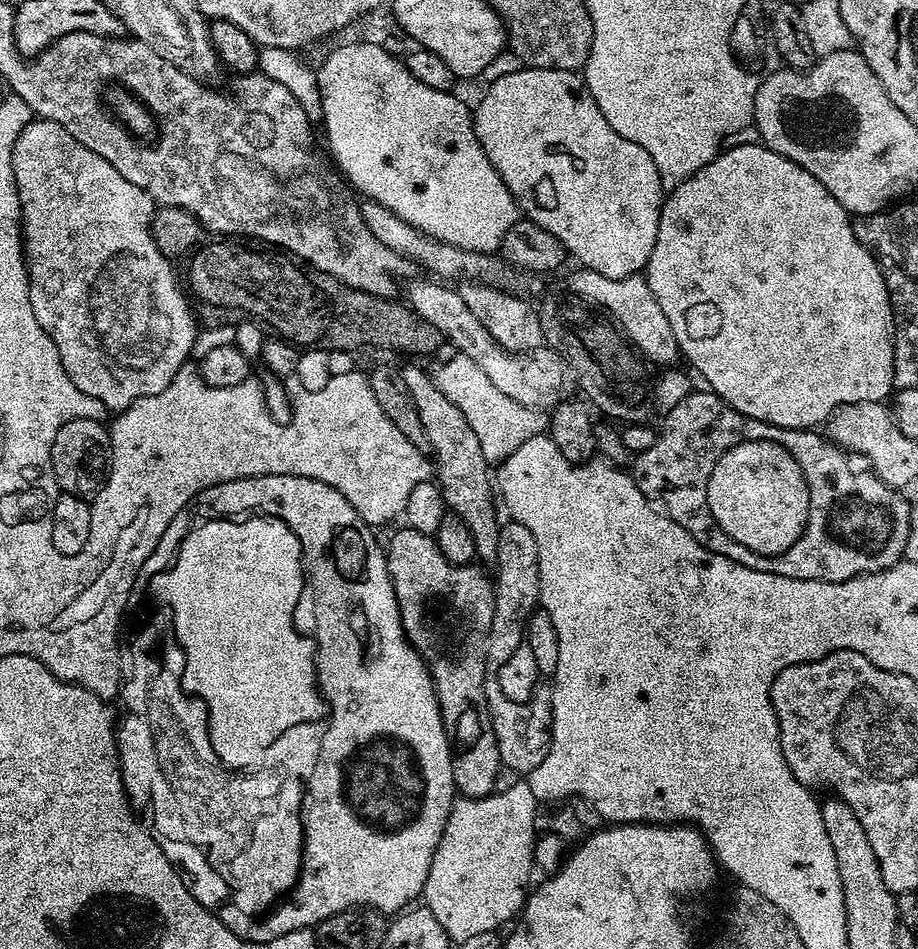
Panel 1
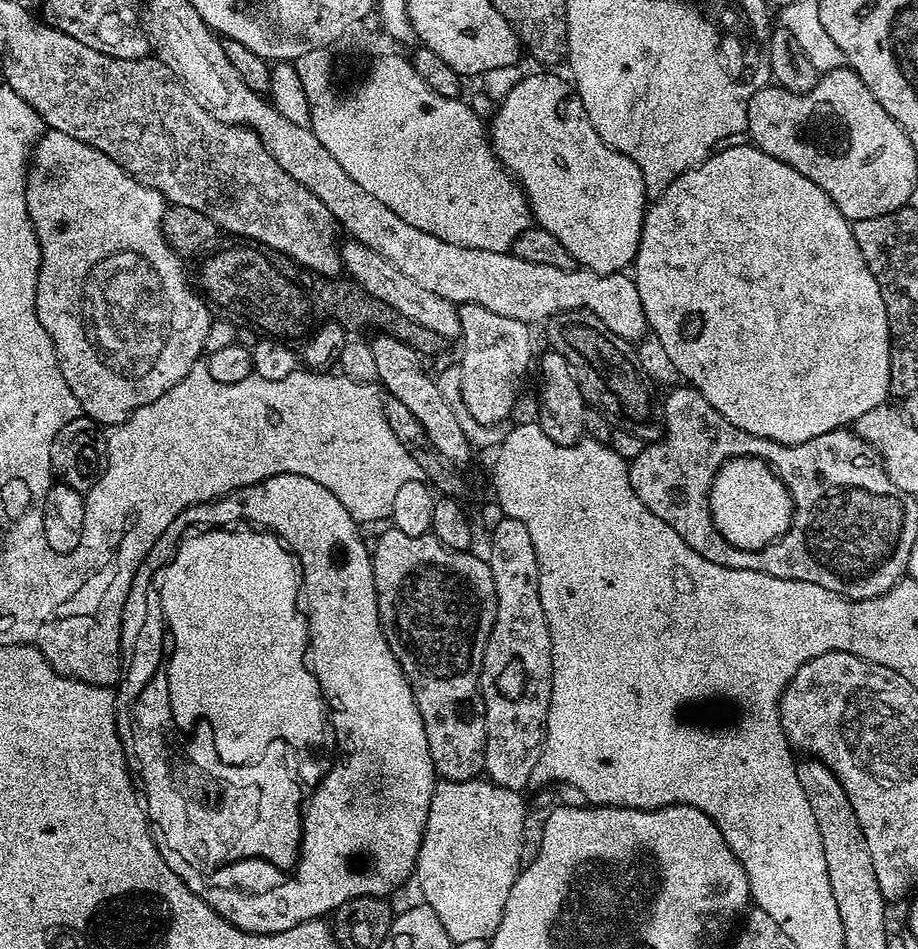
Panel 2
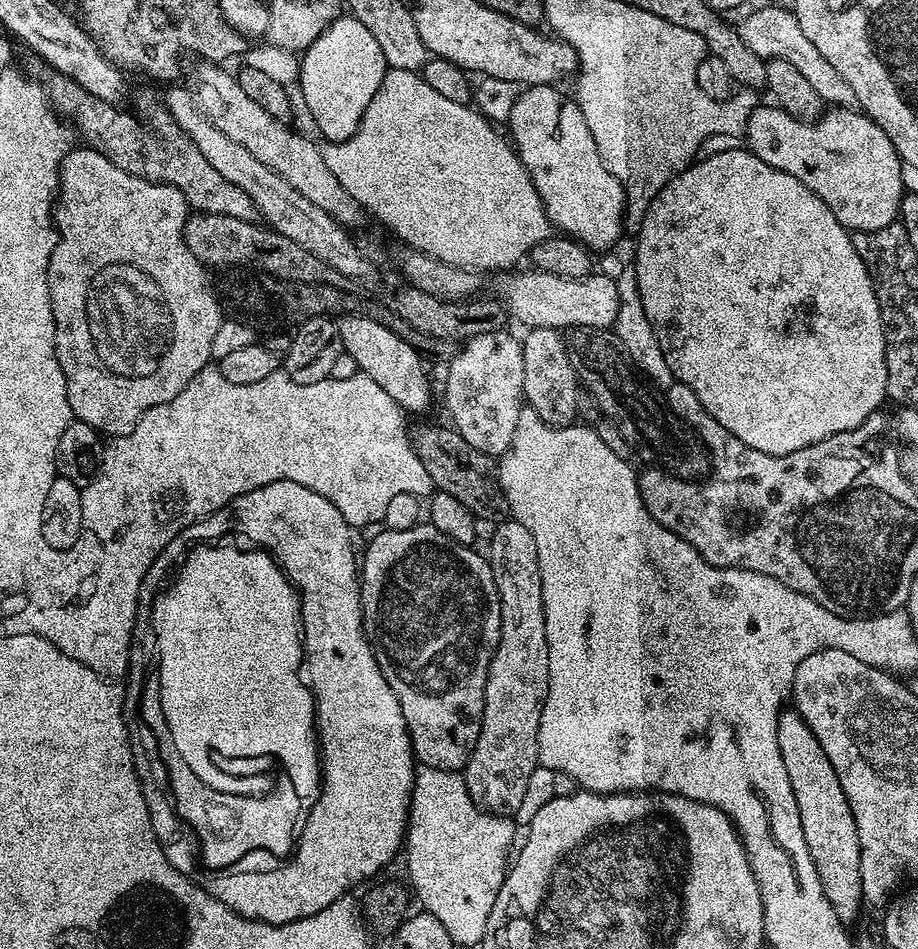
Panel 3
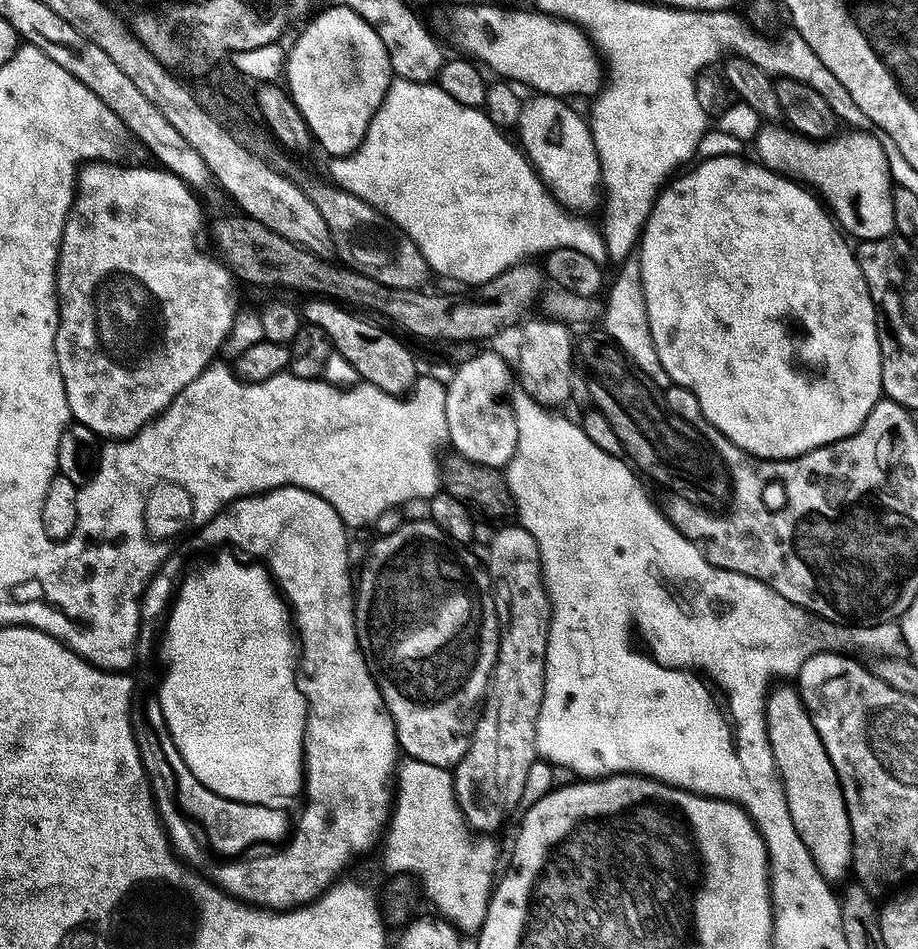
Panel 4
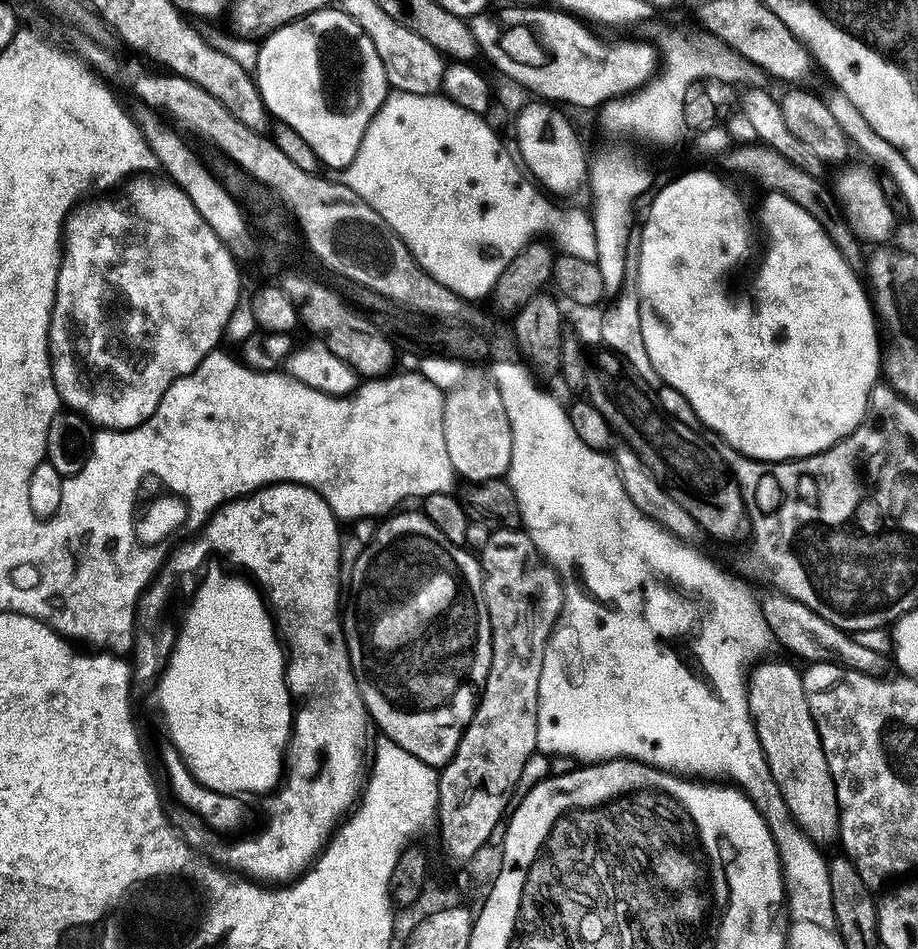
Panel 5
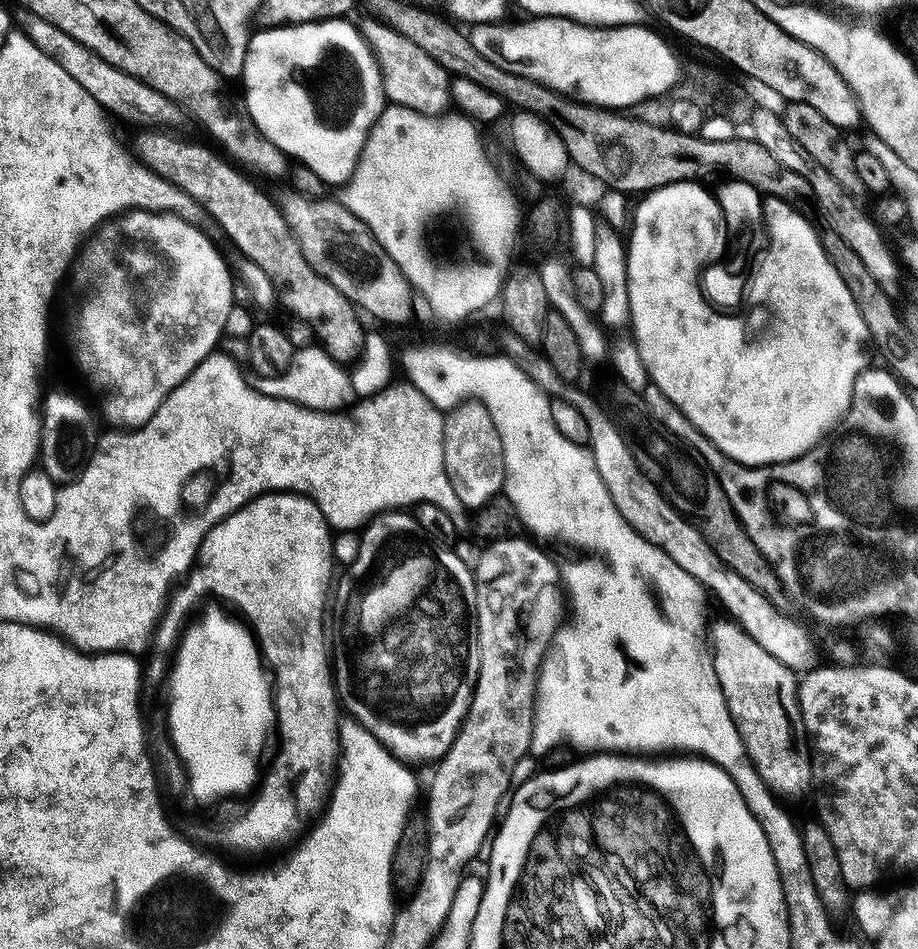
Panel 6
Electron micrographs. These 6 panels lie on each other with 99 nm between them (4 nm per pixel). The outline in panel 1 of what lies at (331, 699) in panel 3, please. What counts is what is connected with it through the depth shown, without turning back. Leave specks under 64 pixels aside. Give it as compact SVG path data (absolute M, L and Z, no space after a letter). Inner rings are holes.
M266 474L250 478L234 478L230 482L218 482L214 486L203 488L196 495L194 507L200 518L204 520L236 518L253 510L269 518L285 520L290 530L294 530L306 561L307 587L316 591L316 620L320 620L320 680L324 680L324 692L328 692L332 713L329 714L327 754L320 758L321 769L316 781L313 781L312 816L308 816L308 868L304 868L304 884L300 884L300 892L296 892L295 898L286 908L286 912L290 912L290 924L298 925L301 930L308 930L334 914L361 906L377 908L385 914L396 914L407 909L413 903L411 900L415 896L417 899L423 893L426 878L432 872L430 862L436 858L436 847L444 833L457 790L452 769L452 745L440 717L440 707L436 701L432 678L428 675L428 666L424 659L418 655L404 635L404 628L400 624L400 609L388 573L388 557L385 549L380 548L375 541L377 533L365 524L362 517L354 510L354 506L350 506L350 502L346 502L346 498L338 494L338 490L314 478L302 478L290 474Z

